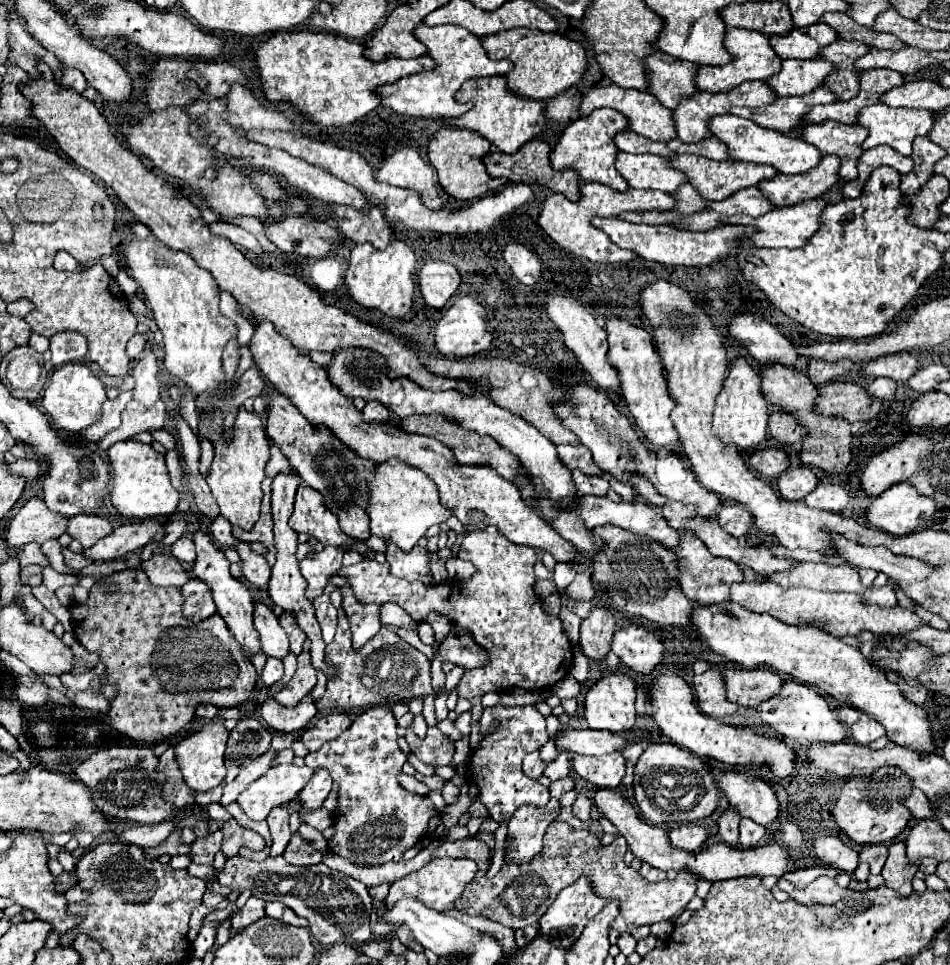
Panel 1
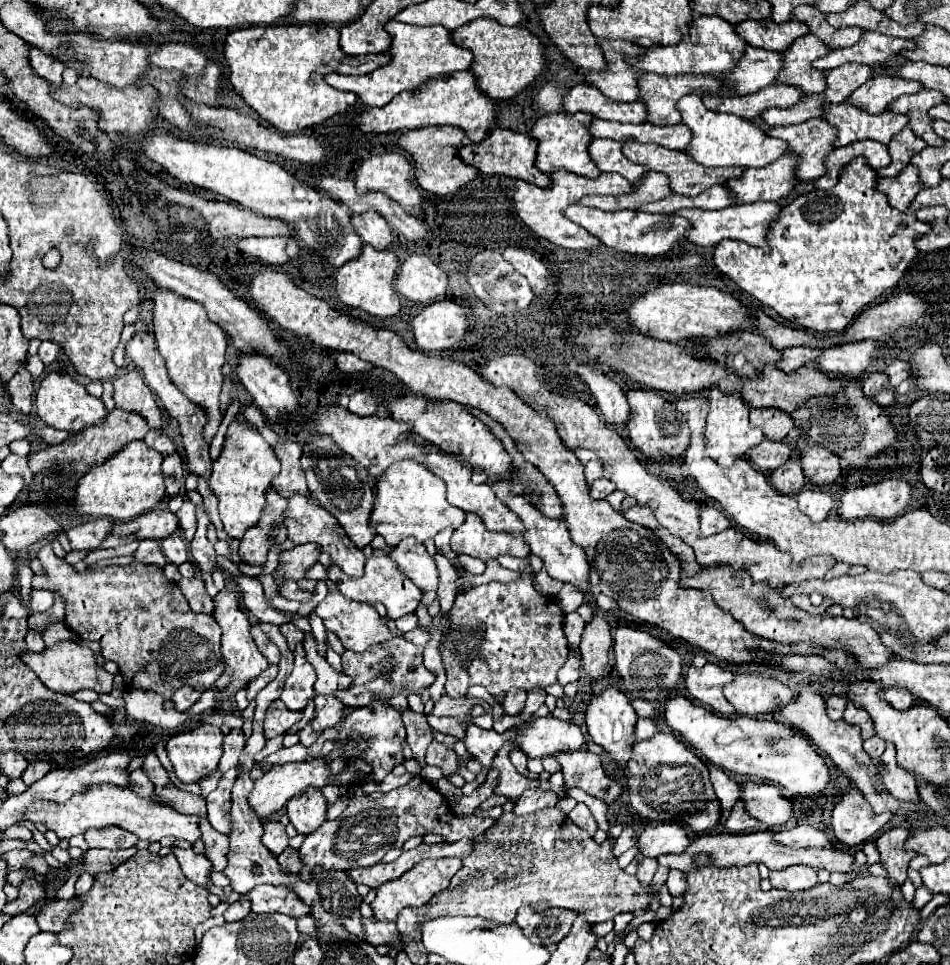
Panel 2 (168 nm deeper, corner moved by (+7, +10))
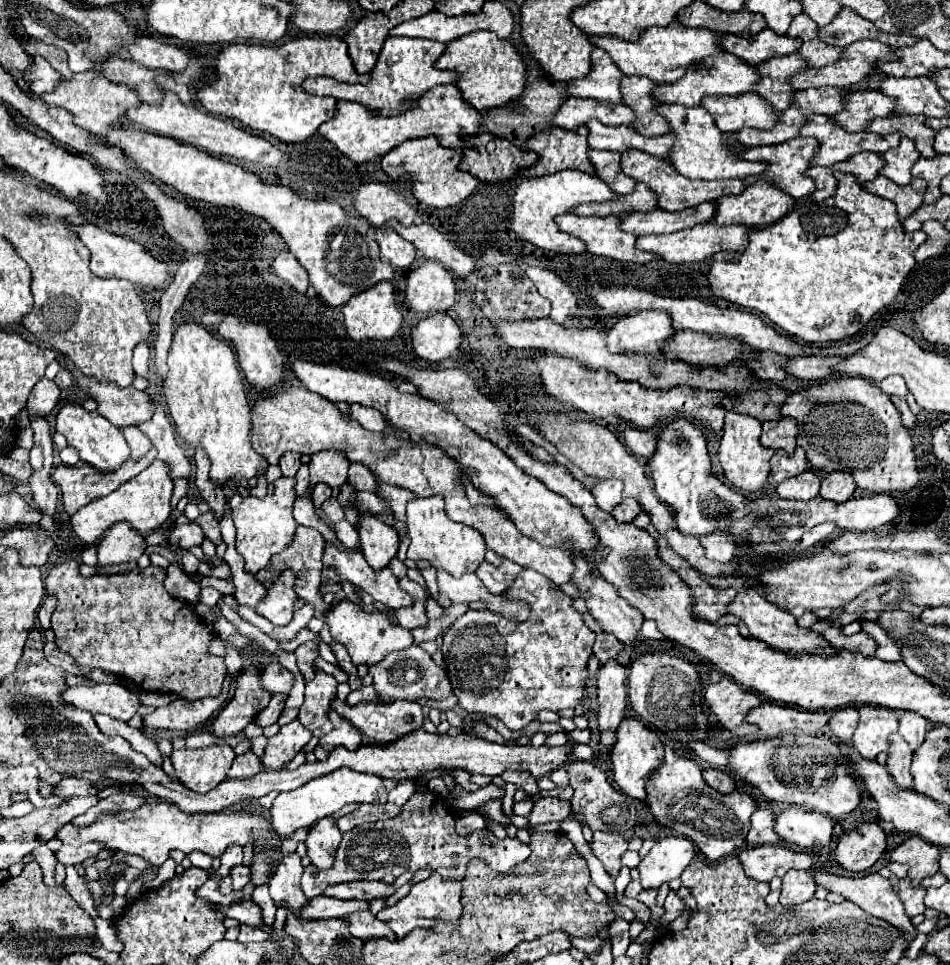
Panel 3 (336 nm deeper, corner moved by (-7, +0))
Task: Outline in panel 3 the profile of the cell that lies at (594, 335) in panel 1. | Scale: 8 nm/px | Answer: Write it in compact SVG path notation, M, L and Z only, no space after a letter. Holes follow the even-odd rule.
M625 429L623 433L625 445L645 459L651 459L657 449L657 433L653 431L641 431L641 429Z

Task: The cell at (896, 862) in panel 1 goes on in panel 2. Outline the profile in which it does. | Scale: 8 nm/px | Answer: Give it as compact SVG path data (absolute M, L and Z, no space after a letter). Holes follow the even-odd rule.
M889 829L881 833L881 837L875 841L881 855L881 865L885 867L887 877L899 885L905 883L909 861L915 857L915 853L903 847L905 837L909 837L907 829Z

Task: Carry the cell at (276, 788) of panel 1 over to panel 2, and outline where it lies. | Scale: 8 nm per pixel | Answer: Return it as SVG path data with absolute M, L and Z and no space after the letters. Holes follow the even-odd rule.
M307 759L307 761L299 761L299 763L285 763L285 765L275 765L271 767L261 779L255 781L253 785L253 791L249 793L249 807L261 817L261 819L267 819L275 813L279 813L285 803L297 795L297 793L303 793L307 787L323 787L327 785L327 779L335 773L339 773L341 769L345 767L345 761L337 761L333 759L331 763L327 763L325 759Z

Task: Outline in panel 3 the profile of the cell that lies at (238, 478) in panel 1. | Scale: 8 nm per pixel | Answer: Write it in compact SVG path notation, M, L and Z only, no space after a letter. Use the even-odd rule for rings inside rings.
M279 477L277 481L269 483L269 495L263 499L257 497L241 497L233 495L229 501L233 523L237 529L237 553L245 559L245 571L255 575L259 569L263 569L269 559L283 549L287 549L293 543L293 535L297 529L297 523L291 515L293 501L295 501L295 479L293 477Z

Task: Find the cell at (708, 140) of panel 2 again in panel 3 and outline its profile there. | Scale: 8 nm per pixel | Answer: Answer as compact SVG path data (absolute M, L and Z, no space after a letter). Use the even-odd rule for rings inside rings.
M663 103L661 107L655 107L655 111L669 123L671 133L675 135L667 161L683 177L711 179L711 181L713 179L743 179L747 175L759 175L759 171L763 171L763 167L767 167L767 163L751 163L751 161L739 159L737 153L727 147L723 133L715 127L711 115L707 115L707 111L703 111L703 107L683 107L679 103L673 103L673 105Z

